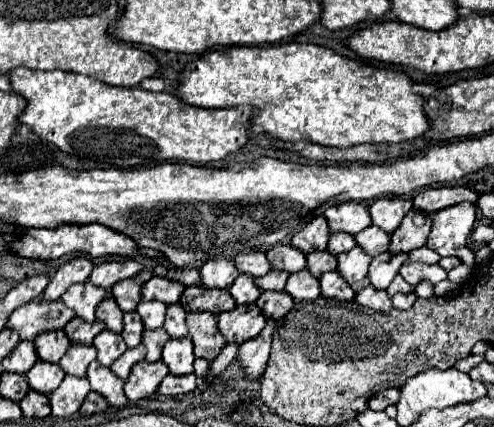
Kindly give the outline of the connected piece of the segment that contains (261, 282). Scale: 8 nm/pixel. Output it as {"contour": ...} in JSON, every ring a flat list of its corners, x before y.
{"contour":[[271,268,271,270,267,272,267,276,255,278,255,286,261,288,261,290,283,290,287,278,289,278,289,274,287,274,285,270,275,270,275,268]]}

